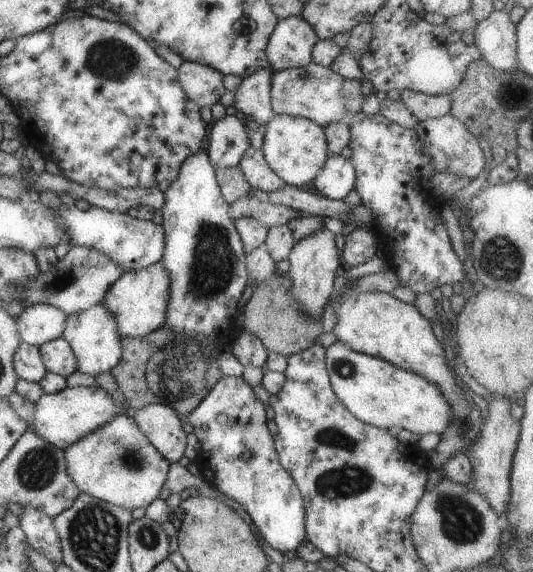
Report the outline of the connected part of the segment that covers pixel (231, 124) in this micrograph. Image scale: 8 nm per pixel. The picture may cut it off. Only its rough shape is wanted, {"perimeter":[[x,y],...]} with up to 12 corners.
{"perimeter":[[242,116],[216,121],[207,137],[215,169],[239,165],[251,143]]}

